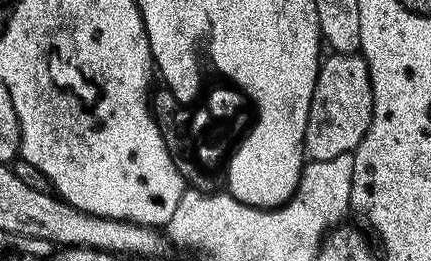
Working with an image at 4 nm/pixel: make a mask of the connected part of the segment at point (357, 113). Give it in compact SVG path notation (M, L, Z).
M329 53L317 68L317 84L311 97L311 109L305 130L305 154L312 161L331 161L331 157L348 155L363 141L373 116L371 73L360 53Z

